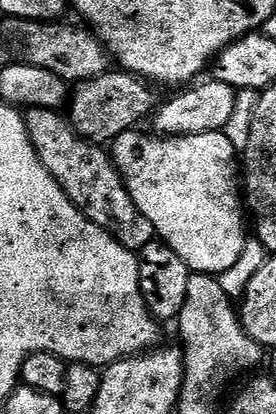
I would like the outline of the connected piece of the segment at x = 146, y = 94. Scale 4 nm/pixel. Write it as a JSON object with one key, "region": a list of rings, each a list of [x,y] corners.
{"region":[[[110,70],[102,76],[82,80],[68,97],[67,119],[84,140],[92,140],[94,144],[102,146],[108,145],[125,132],[134,131],[140,125],[137,124],[140,120],[150,119],[151,113],[159,104],[153,88],[150,81],[124,70]]]}

